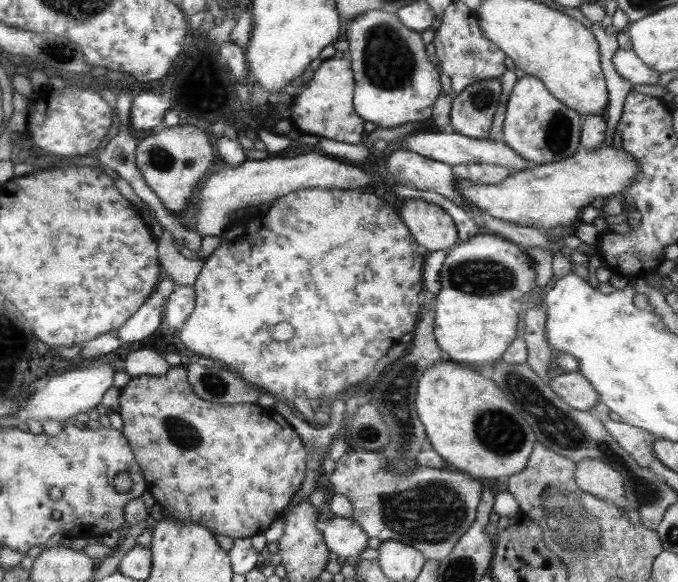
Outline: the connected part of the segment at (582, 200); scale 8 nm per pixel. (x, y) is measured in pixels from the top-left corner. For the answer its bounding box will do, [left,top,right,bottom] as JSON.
[456,139,640,230]

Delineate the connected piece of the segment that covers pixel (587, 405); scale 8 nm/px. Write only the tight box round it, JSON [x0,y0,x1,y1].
[550,371,599,411]

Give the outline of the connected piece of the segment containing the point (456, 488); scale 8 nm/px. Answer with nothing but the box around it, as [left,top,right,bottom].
[329,450,482,561]

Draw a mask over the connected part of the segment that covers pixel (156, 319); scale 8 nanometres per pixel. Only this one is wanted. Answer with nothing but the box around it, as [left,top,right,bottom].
[114,278,177,342]

